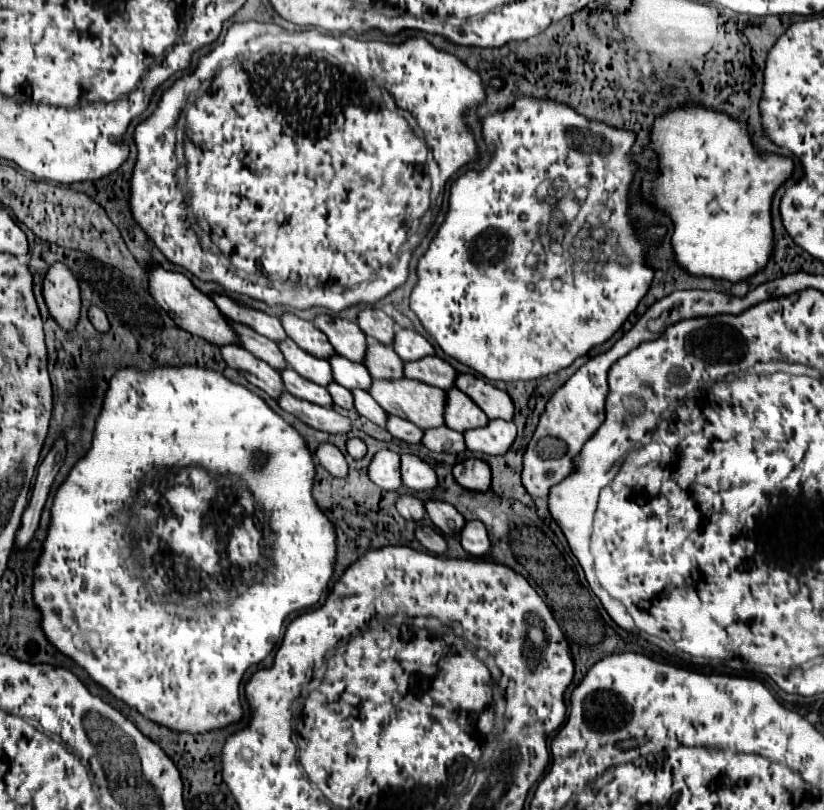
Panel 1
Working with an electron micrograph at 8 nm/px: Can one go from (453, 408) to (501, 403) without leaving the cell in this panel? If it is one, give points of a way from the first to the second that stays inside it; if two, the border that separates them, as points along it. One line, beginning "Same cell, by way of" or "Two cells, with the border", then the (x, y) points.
Two cells, with the border (455, 386), (460, 391), (466, 393), (484, 411), (489, 420)

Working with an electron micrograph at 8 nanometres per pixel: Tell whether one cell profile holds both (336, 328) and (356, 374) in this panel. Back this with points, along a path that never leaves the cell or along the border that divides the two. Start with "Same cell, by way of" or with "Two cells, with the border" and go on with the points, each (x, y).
Two cells, with the border (335, 354), (342, 355), (342, 357), (345, 357), (347, 360), (350, 360), (351, 362), (354, 361), (354, 363), (363, 363)

